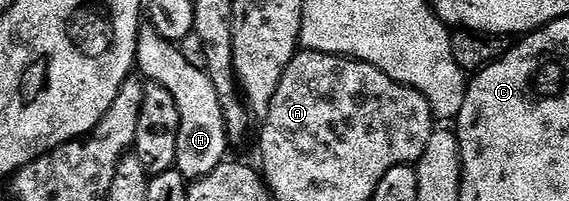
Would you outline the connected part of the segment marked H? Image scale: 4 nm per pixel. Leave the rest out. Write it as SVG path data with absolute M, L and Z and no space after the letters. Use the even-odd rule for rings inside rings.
M151 27L141 28L136 40L136 64L141 78L166 87L170 95L174 95L174 103L178 103L178 151L176 164L178 172L188 182L200 181L210 171L225 164L230 148L228 132L224 126L224 108L218 99L218 91L214 91L214 83L210 83L207 73L199 64L188 61L181 46L175 41L162 39L158 31Z

